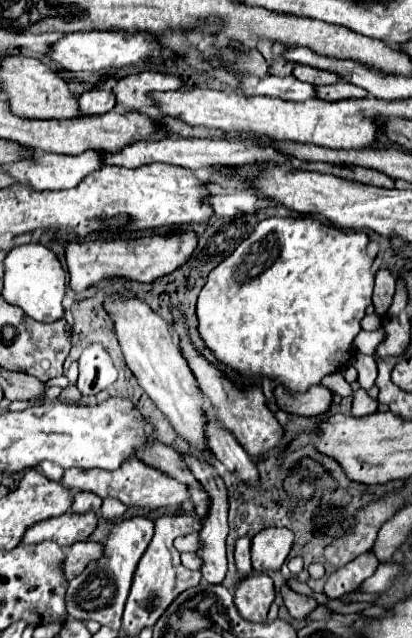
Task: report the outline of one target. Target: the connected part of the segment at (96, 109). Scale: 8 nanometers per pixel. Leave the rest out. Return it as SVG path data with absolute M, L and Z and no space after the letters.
M96 87L92 91L82 93L78 99L78 105L80 105L80 113L84 113L88 117L100 117L100 115L112 111L114 95L110 91Z

